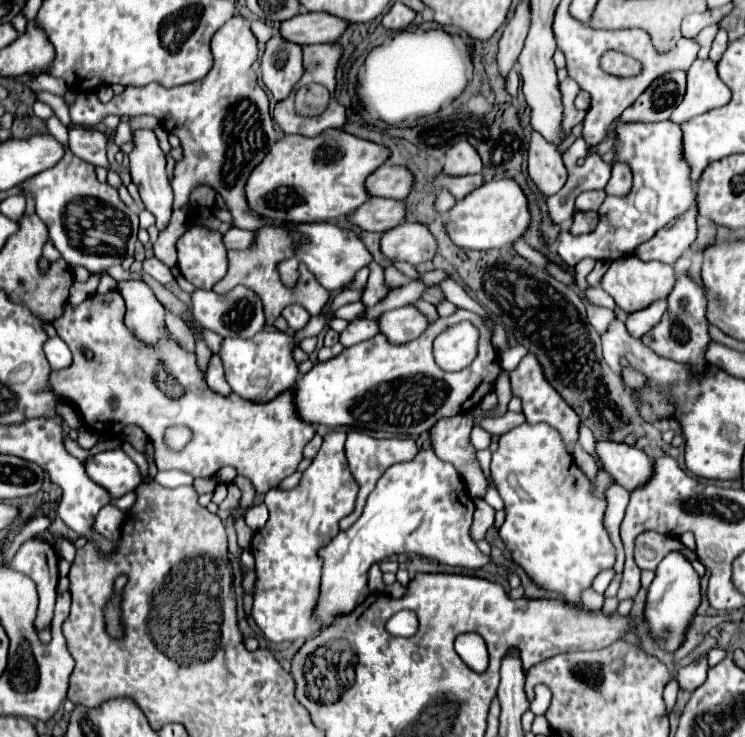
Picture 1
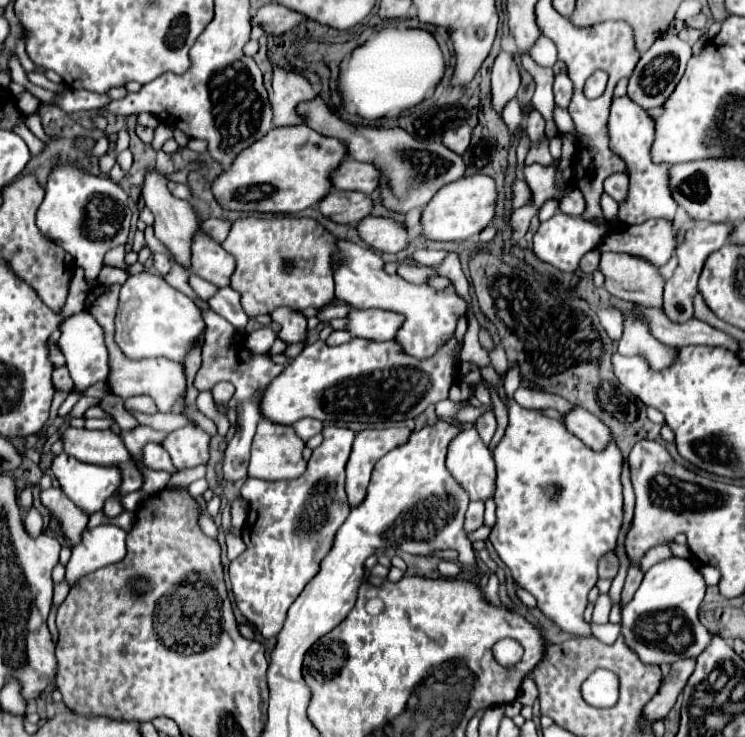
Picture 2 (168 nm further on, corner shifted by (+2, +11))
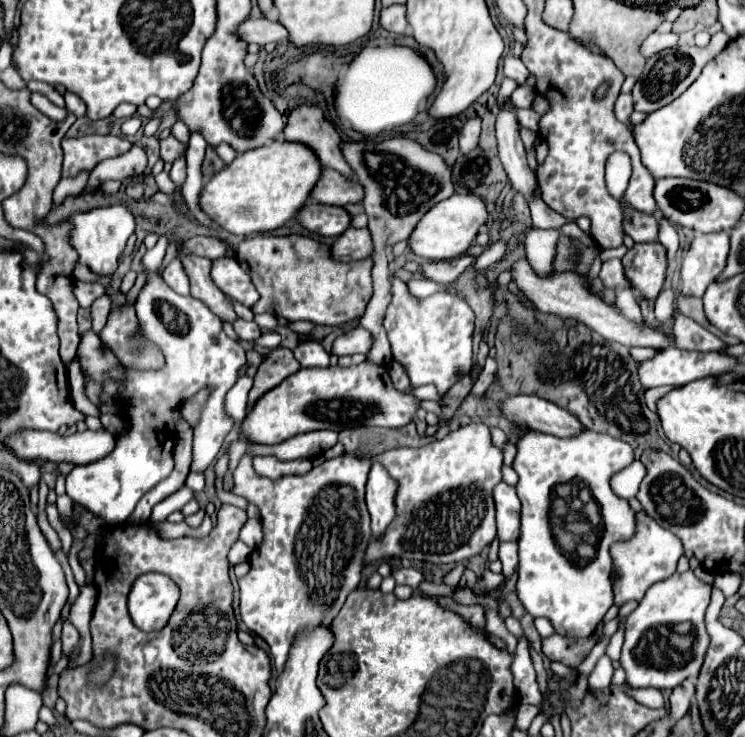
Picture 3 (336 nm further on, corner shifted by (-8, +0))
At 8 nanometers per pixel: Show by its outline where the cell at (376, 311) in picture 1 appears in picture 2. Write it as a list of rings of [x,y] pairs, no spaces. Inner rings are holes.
[[[329,305],[324,309],[321,309],[316,315],[320,321],[330,321],[334,318],[345,317],[350,311],[355,310],[354,307],[350,305]]]

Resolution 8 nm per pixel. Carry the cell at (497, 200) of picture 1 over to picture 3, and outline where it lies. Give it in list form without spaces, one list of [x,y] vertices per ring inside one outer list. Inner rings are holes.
[[[453,194],[451,198],[435,204],[431,212],[427,212],[419,224],[413,228],[409,236],[409,248],[413,254],[427,258],[427,260],[451,260],[467,252],[473,238],[477,236],[477,230],[481,224],[485,224],[487,212],[483,200],[477,196],[467,194]]]

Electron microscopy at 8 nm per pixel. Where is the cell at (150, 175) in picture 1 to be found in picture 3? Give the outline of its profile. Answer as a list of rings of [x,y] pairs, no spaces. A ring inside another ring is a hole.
[[[181,256],[179,260],[183,262],[185,272],[191,280],[191,296],[201,300],[211,312],[215,312],[221,318],[221,322],[233,324],[237,320],[233,302],[229,302],[227,296],[211,280],[213,262],[209,258],[199,258],[199,256]]]

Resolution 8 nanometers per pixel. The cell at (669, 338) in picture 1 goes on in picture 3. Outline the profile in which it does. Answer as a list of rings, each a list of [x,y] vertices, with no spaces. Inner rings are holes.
[[[729,232],[697,234],[685,252],[681,266],[681,292],[685,296],[703,296],[707,286],[723,272],[729,252]]]

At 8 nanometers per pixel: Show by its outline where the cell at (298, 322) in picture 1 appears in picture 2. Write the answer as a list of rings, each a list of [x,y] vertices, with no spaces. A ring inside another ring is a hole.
[[[279,307],[275,309],[275,313],[271,315],[275,323],[281,325],[281,335],[279,339],[287,341],[287,343],[299,343],[299,341],[307,341],[307,319],[301,311],[291,309],[291,307]]]

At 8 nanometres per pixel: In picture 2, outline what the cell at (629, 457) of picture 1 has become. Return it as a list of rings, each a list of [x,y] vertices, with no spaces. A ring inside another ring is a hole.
[[[575,407],[565,417],[565,427],[595,451],[603,451],[603,449],[607,449],[609,443],[615,441],[609,427],[605,423],[601,423],[597,417],[593,417],[593,413],[589,413],[581,407]]]

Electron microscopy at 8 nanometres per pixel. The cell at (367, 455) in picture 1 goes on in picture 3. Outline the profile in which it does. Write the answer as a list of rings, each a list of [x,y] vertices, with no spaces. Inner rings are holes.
[[[373,464],[365,500],[371,514],[371,528],[377,538],[383,536],[383,532],[395,518],[395,496],[397,496],[397,480],[391,478],[381,464]]]

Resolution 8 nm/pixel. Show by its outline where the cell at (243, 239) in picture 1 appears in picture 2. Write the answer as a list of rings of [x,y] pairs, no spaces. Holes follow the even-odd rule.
[[[205,219],[201,221],[201,227],[203,231],[207,231],[207,235],[211,235],[217,243],[223,243],[225,237],[229,235],[231,231],[231,221],[225,221],[225,219]]]

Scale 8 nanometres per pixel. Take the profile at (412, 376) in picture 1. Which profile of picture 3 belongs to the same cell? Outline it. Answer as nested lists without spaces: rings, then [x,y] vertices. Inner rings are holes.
[[[361,362],[341,368],[301,368],[281,384],[265,392],[247,410],[239,428],[239,438],[251,444],[279,444],[291,436],[311,430],[345,430],[357,426],[401,428],[413,422],[419,400],[393,388],[389,372],[383,366]]]

